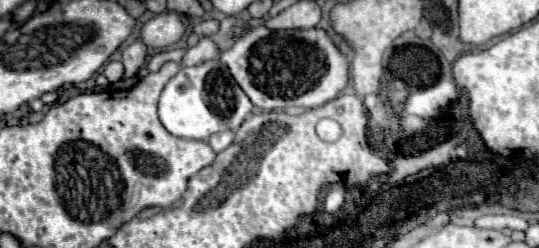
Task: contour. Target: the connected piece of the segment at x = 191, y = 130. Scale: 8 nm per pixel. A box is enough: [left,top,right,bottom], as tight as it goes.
[158,60,250,140]

